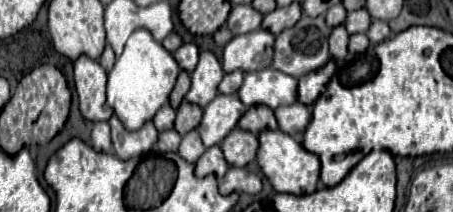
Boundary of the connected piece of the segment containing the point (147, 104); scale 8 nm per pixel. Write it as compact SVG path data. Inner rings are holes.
M135 29L127 39L121 57L117 57L113 69L109 71L107 105L115 111L127 131L137 131L169 101L169 93L173 91L179 71L181 69L173 55L157 43L147 29Z

